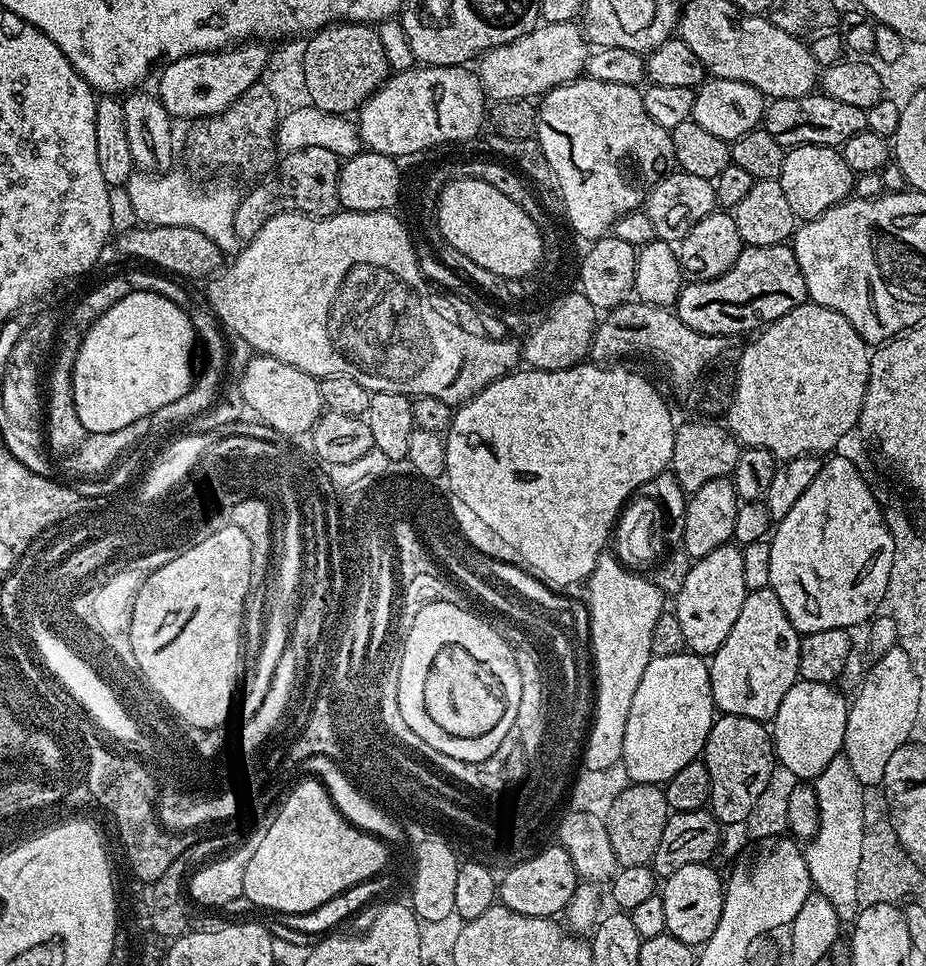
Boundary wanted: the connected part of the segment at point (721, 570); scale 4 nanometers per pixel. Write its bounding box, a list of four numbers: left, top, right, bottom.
[674,543,748,658]

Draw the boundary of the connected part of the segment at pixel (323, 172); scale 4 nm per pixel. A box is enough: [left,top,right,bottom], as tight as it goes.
[234,146,341,242]

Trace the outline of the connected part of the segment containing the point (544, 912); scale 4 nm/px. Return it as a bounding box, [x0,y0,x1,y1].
[498,846,578,918]

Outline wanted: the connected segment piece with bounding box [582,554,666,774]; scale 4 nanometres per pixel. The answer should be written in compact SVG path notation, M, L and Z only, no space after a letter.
M605 554L598 558L592 573L588 575L586 587L588 598L588 634L592 636L590 660L594 665L594 711L591 713L590 727L583 743L582 764L589 772L607 773L615 769L622 760L622 738L626 738L626 717L630 714L630 702L634 702L634 690L642 673L653 658L652 639L654 626L666 610L665 593L658 590L647 575L625 567L615 555Z

